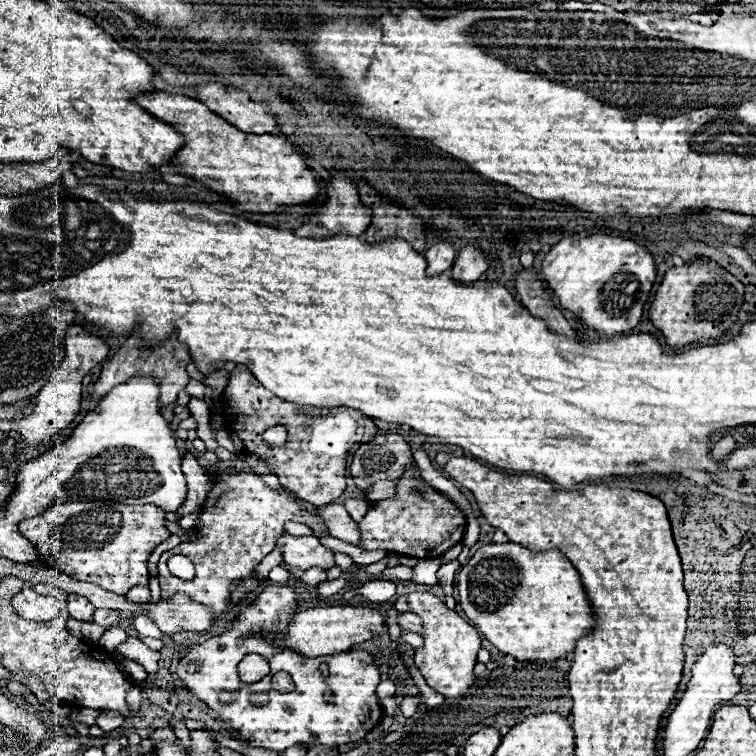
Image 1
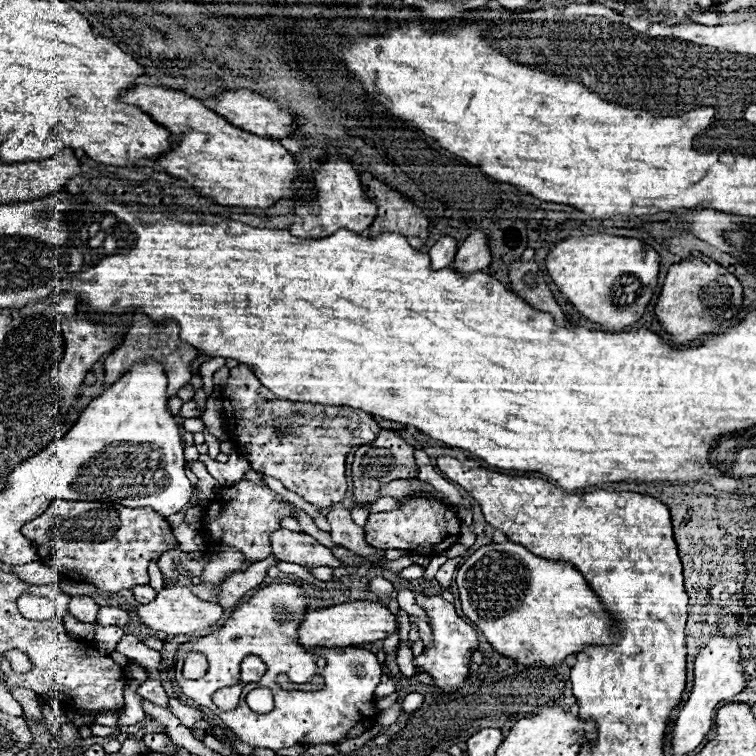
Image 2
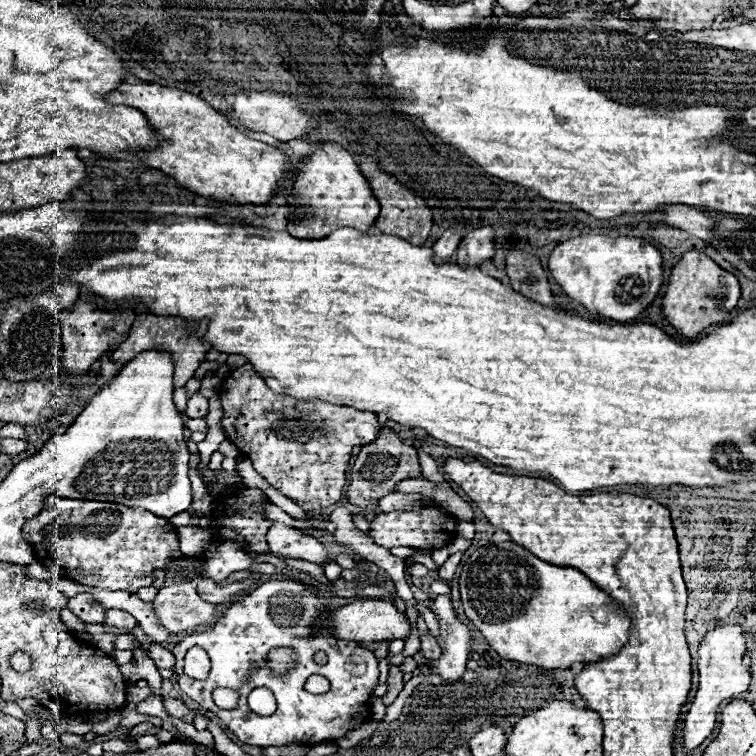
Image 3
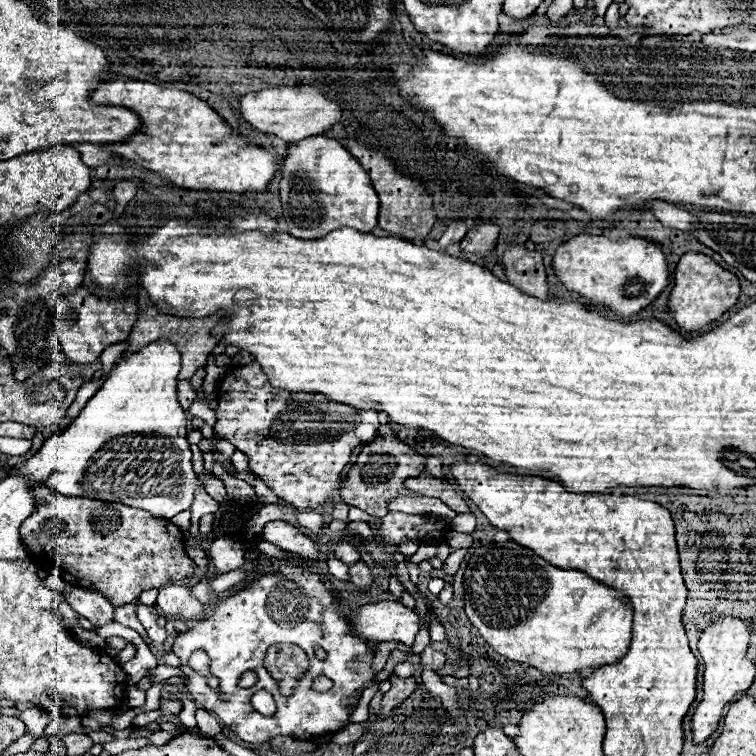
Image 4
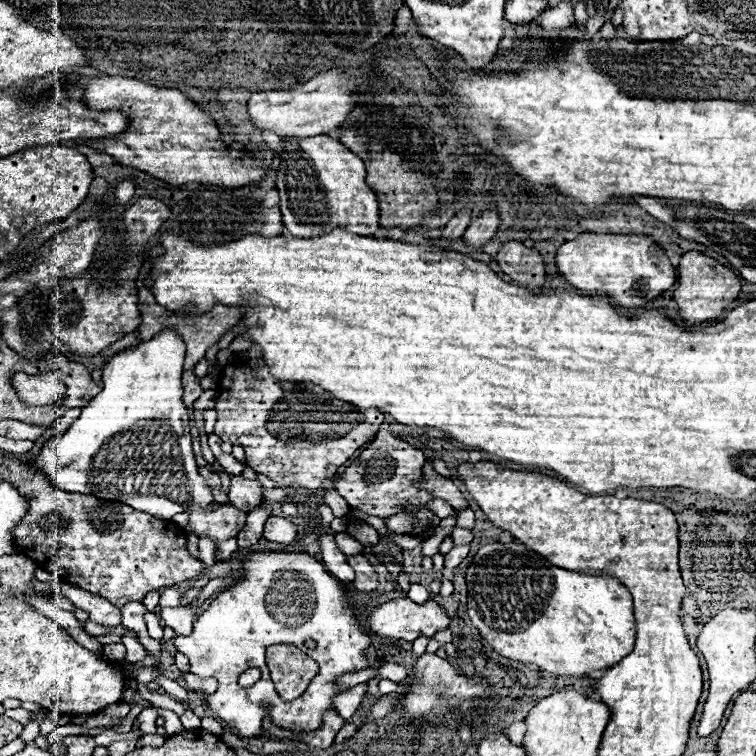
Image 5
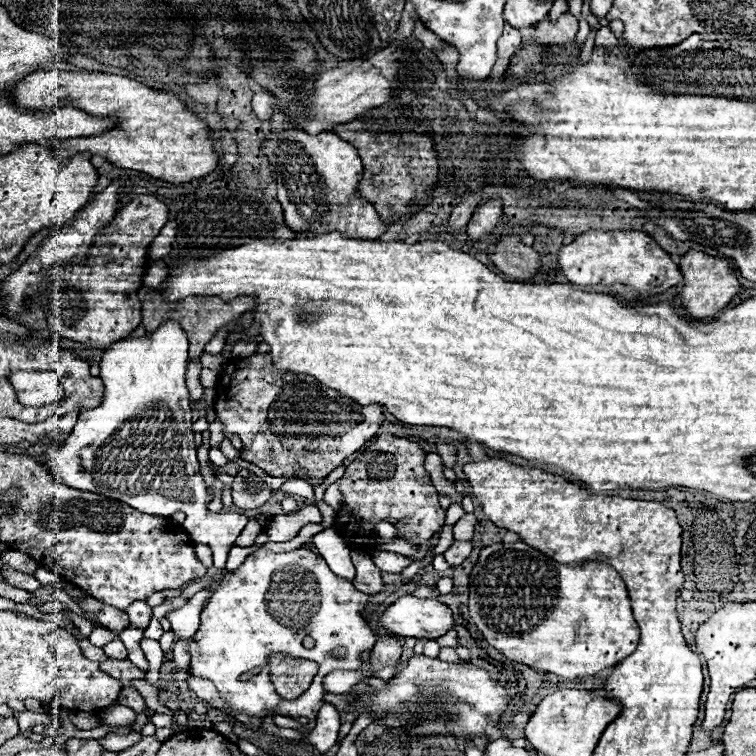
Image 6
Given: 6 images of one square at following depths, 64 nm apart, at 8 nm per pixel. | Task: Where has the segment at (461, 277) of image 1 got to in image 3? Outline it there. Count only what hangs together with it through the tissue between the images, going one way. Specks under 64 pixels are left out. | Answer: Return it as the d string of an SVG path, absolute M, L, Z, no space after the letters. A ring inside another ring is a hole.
M490 226L470 230L456 252L456 264L462 268L476 268L494 256L494 230Z

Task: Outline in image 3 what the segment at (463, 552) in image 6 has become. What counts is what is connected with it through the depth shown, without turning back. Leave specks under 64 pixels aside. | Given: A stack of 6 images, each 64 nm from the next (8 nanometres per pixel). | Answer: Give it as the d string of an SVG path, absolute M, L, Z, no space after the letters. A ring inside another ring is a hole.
M462 554L450 556L450 558L448 558L440 568L438 568L438 576L440 576L440 580L444 580L444 582L452 580L452 576L454 576L454 572L456 572L456 568L458 568L460 560L462 560Z

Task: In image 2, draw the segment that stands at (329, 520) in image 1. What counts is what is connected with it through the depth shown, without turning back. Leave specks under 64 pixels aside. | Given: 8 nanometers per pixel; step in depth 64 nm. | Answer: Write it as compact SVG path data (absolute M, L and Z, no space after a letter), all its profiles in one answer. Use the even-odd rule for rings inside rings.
M334 506L326 518L330 522L330 534L332 534L332 540L336 544L340 544L356 554L364 554L364 556L376 554L376 548L366 544L364 530L352 522L348 508Z

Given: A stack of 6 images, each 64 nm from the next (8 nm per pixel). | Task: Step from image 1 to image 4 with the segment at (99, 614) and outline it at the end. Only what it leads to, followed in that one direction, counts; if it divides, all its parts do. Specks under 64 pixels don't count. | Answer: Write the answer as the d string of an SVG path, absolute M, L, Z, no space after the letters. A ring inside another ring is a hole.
M126 604L126 606L118 606L118 608L114 608L114 622L134 628L134 630L142 636L143 640L148 643L149 638L147 637L146 632L144 632L140 620L136 618L136 612L134 612L134 606L132 606L132 604Z

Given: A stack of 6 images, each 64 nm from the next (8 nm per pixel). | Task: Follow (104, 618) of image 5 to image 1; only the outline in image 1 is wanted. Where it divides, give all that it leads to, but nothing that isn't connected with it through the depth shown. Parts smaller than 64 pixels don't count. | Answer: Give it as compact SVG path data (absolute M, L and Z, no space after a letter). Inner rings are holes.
M68 594L68 614L70 614L70 618L82 620L82 622L90 622L92 620L92 612L94 612L94 606L84 596Z

